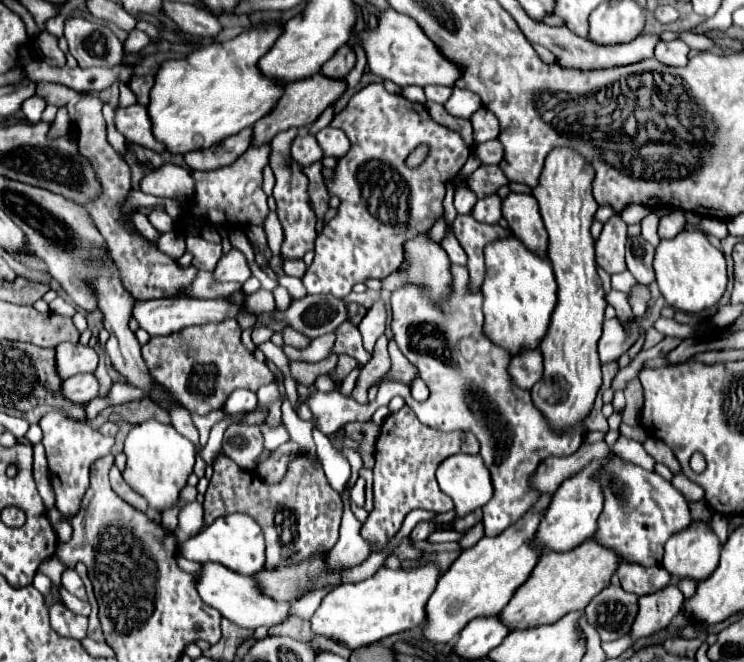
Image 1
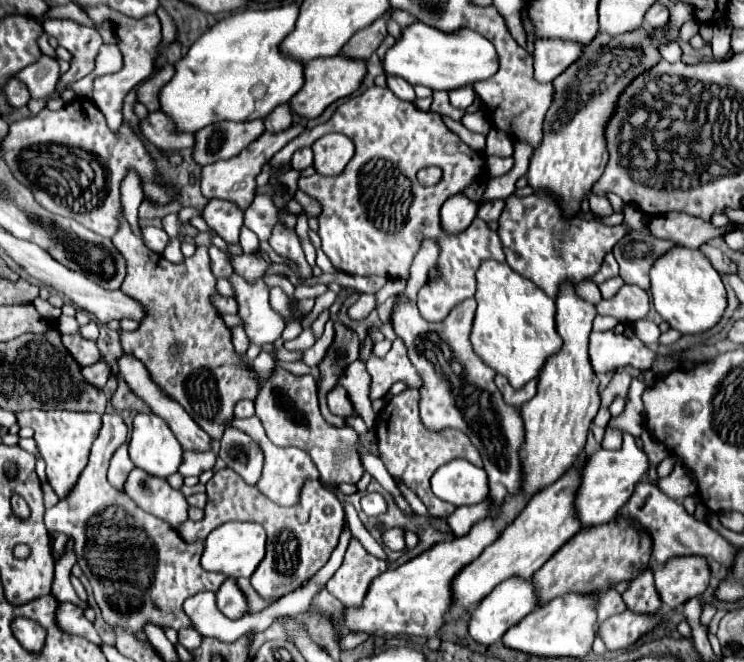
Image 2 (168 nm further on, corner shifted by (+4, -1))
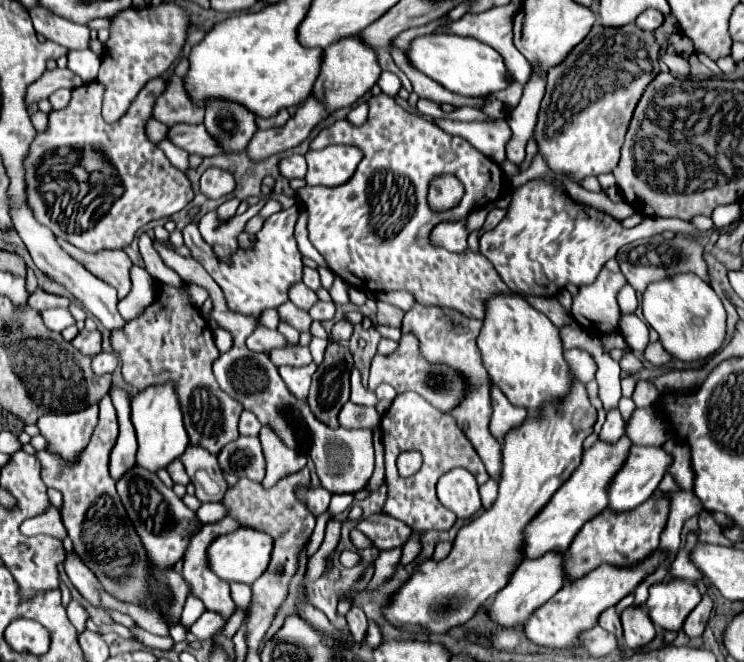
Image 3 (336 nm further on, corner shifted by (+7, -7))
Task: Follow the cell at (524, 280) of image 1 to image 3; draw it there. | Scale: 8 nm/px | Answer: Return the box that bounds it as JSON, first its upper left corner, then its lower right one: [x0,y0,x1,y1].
[476,294,570,414]

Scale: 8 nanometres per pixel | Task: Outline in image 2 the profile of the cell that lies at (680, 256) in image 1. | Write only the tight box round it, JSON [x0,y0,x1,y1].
[649,246,727,334]

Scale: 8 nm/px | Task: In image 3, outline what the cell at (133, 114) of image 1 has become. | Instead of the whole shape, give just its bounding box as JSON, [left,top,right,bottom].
[166,124,220,156]

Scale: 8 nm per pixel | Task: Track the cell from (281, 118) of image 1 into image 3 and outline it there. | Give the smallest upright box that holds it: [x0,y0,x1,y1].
[312,36,382,112]

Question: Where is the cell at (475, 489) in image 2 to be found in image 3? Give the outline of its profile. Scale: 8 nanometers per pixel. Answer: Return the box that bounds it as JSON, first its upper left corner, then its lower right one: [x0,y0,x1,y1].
[436,468,482,518]

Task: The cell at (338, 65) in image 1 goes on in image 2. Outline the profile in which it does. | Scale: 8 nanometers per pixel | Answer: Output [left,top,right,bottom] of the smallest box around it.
[341,12,391,60]

